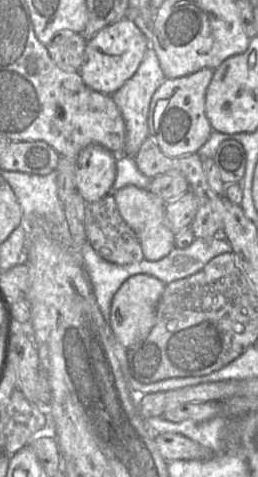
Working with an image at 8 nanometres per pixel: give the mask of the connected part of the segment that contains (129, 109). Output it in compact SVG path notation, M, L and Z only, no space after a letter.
M149 47L134 75L111 95L125 122L126 136L123 155L134 157L142 143L148 138L148 112L151 99L165 79L157 54L153 48Z

